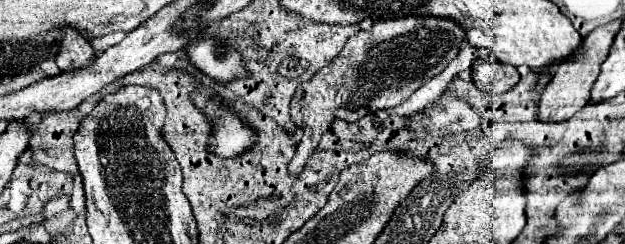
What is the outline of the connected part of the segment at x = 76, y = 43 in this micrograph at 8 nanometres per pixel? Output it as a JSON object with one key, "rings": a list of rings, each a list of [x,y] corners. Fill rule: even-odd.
{"rings":[[[65,29],[65,43],[61,43],[61,51],[57,55],[57,67],[61,71],[73,71],[73,69],[83,69],[93,65],[95,51],[81,35],[75,31]]]}

